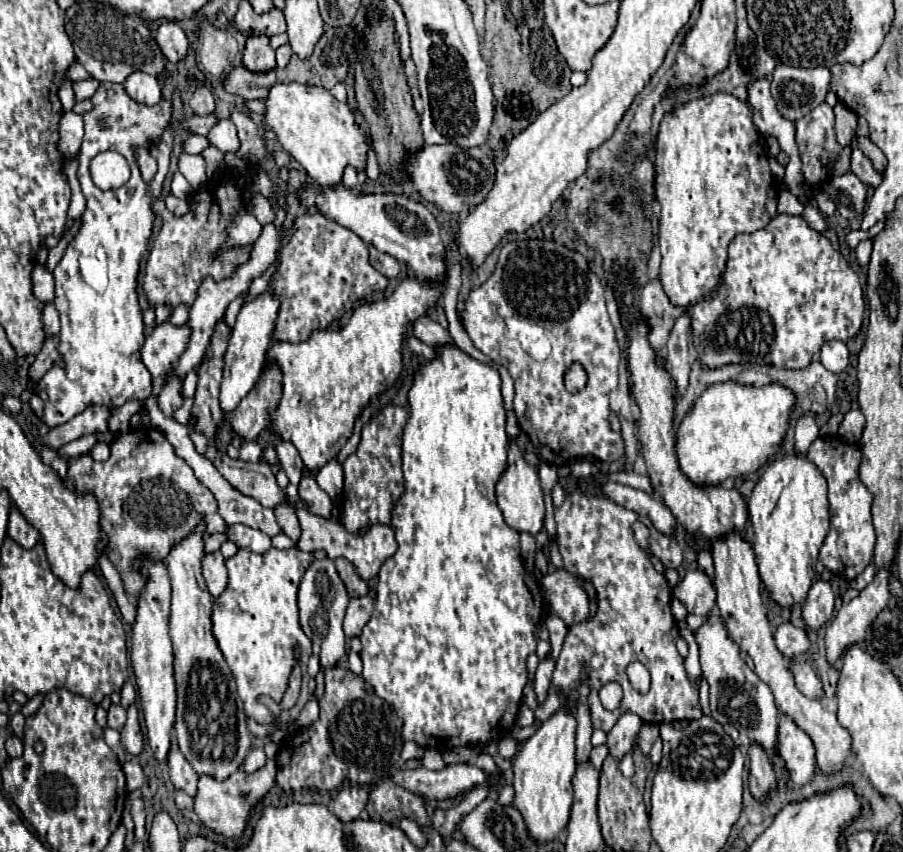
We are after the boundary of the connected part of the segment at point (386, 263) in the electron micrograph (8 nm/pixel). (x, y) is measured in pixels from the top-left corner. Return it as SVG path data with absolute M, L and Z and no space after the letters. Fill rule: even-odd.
M368 245L368 253L370 253L370 265L372 265L378 273L382 273L382 275L388 277L388 279L398 277L398 273L400 273L400 263L398 263L392 255L378 251L374 245Z

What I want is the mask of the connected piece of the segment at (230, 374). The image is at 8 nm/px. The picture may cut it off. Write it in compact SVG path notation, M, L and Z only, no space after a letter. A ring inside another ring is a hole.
M266 291L242 307L236 325L232 327L234 331L230 335L230 345L224 357L224 379L220 389L220 405L226 413L230 413L236 407L238 397L240 399L246 397L246 393L254 387L254 383L258 381L260 373L268 363L266 351L270 349L272 343L274 323L278 319L278 307L280 307L278 295L270 295L270 291Z

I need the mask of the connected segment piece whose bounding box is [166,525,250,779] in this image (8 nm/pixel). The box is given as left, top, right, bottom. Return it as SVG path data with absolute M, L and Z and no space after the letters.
M196 527L196 531L186 537L182 543L172 547L166 557L168 573L172 579L172 613L170 613L170 637L174 645L174 677L178 689L178 711L176 711L176 741L186 757L186 761L194 767L196 775L210 775L212 779L228 779L238 771L250 751L250 731L246 727L246 715L242 707L242 699L236 693L236 683L230 673L230 667L214 639L212 633L212 607L214 599L206 591L206 583L202 577L200 561L202 561L202 545L204 545L204 527Z

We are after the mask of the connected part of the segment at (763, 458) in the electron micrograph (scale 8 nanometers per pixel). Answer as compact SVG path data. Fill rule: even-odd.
M734 381L710 385L676 429L680 471L698 487L720 485L726 479L758 471L780 449L792 407L794 395L778 383L764 387L736 385Z

